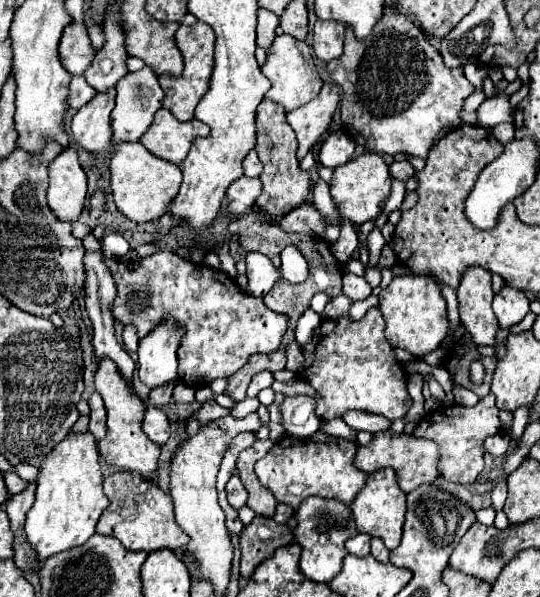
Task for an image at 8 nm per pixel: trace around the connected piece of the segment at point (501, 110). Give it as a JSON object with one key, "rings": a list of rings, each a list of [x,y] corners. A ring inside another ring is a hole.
{"rings":[[[505,95],[494,96],[486,99],[477,110],[477,125],[492,129],[501,122],[514,121],[514,108]]]}

